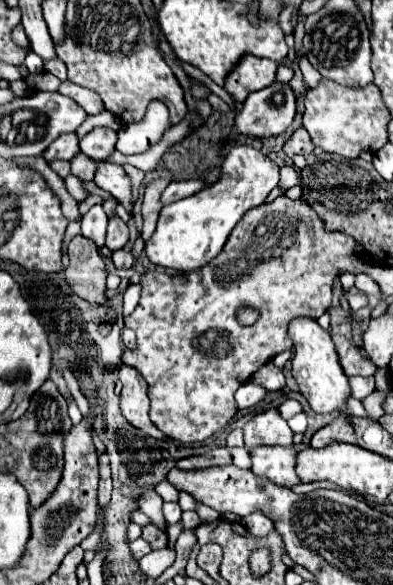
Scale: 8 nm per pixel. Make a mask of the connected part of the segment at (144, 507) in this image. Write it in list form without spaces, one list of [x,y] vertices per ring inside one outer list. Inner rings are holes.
[[[145,490],[145,494],[141,494],[141,506],[139,506],[139,510],[145,512],[157,528],[167,530],[167,524],[163,520],[165,516],[163,516],[161,508],[163,508],[163,500],[161,500],[161,496],[155,490]]]

